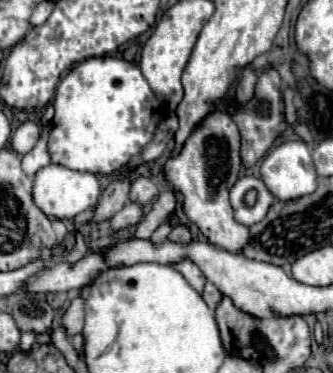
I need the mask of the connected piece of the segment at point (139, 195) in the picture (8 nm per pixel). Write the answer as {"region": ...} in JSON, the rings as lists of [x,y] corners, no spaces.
{"region":[[[136,178],[132,182],[132,188],[130,188],[130,200],[136,202],[138,206],[146,206],[150,204],[154,198],[158,196],[158,188],[156,184],[150,180],[150,178]]]}

